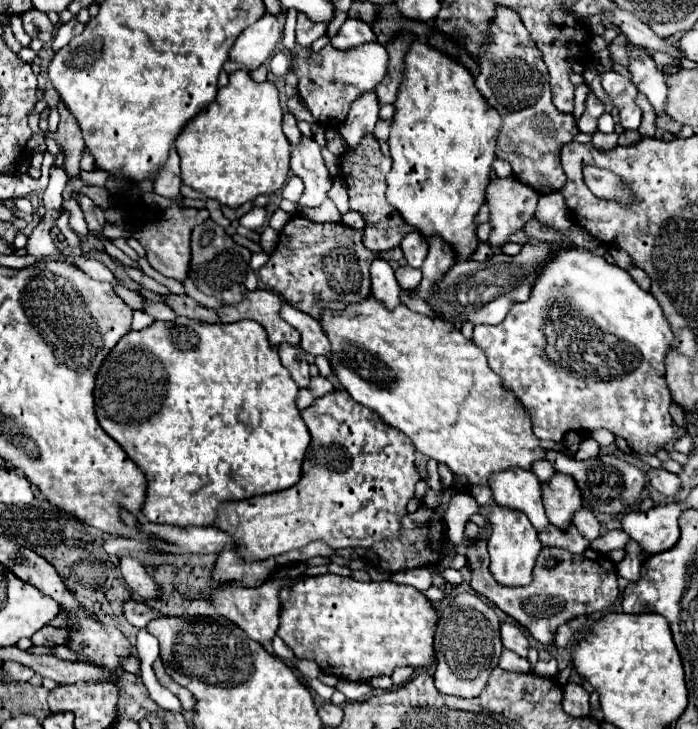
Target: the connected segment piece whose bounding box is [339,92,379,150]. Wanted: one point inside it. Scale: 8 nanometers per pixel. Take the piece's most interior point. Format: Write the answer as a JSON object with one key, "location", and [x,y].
{"location":[364,114]}

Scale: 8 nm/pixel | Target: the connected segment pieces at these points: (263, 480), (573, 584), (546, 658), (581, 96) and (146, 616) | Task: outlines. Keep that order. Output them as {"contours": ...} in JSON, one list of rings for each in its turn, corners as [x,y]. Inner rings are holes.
{"contours":[[[[177,318],[171,322],[153,322],[145,330],[131,330],[125,334],[119,344],[111,350],[97,374],[95,386],[95,412],[101,428],[127,452],[127,456],[143,470],[147,478],[147,498],[143,504],[143,516],[149,522],[157,524],[171,524],[171,526],[213,526],[217,520],[217,506],[219,502],[235,502],[253,498],[259,494],[273,494],[295,486],[301,480],[301,466],[305,460],[305,452],[311,444],[309,428],[303,424],[299,408],[295,404],[299,394],[297,384],[293,384],[289,370],[283,368],[277,350],[269,344],[265,330],[257,322],[241,320],[235,324],[205,324],[189,318]]],[[[483,538],[477,540],[475,544],[469,544],[467,560],[473,570],[473,578],[469,582],[471,588],[477,594],[489,598],[505,614],[515,618],[543,646],[553,644],[557,628],[567,620],[573,620],[581,614],[593,614],[595,610],[607,610],[619,598],[615,564],[609,560],[607,554],[595,552],[591,548],[577,556],[569,552],[561,552],[559,548],[543,548],[533,568],[533,584],[521,588],[501,588],[501,584],[497,584],[493,576],[489,576],[489,568],[487,568],[489,554],[487,554],[487,542]],[[549,560],[555,560],[555,566],[547,568]],[[549,598],[557,598],[557,600],[549,600]]],[[[541,650],[539,652],[539,662],[535,664],[535,674],[539,674],[539,676],[551,676],[555,672],[557,672],[555,658],[547,650]]],[[[579,84],[579,86],[575,88],[575,110],[573,110],[575,122],[579,122],[579,118],[581,118],[583,112],[585,112],[585,98],[587,98],[587,92],[589,92],[589,88],[587,88],[585,84]]],[[[139,600],[125,602],[123,612],[125,612],[125,618],[127,618],[133,626],[137,626],[137,628],[145,628],[151,620],[163,618],[163,614],[161,614],[161,612],[157,612],[155,608],[147,606],[145,602],[139,602]]]]}

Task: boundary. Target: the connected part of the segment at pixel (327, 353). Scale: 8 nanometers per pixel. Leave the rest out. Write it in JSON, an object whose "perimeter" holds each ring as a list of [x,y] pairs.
{"perimeter":[[[283,304],[281,308],[281,316],[301,334],[301,348],[313,356],[323,354],[325,358],[329,358],[331,362],[331,344],[321,328],[321,324],[317,324],[317,320],[313,320],[311,316],[305,316],[303,312],[297,312],[297,308]]]}

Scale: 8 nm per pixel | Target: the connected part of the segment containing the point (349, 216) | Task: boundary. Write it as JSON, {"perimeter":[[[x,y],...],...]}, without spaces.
{"perimeter":[[[352,210],[342,216],[341,222],[346,226],[359,230],[363,229],[365,226],[362,216],[358,212]]]}

